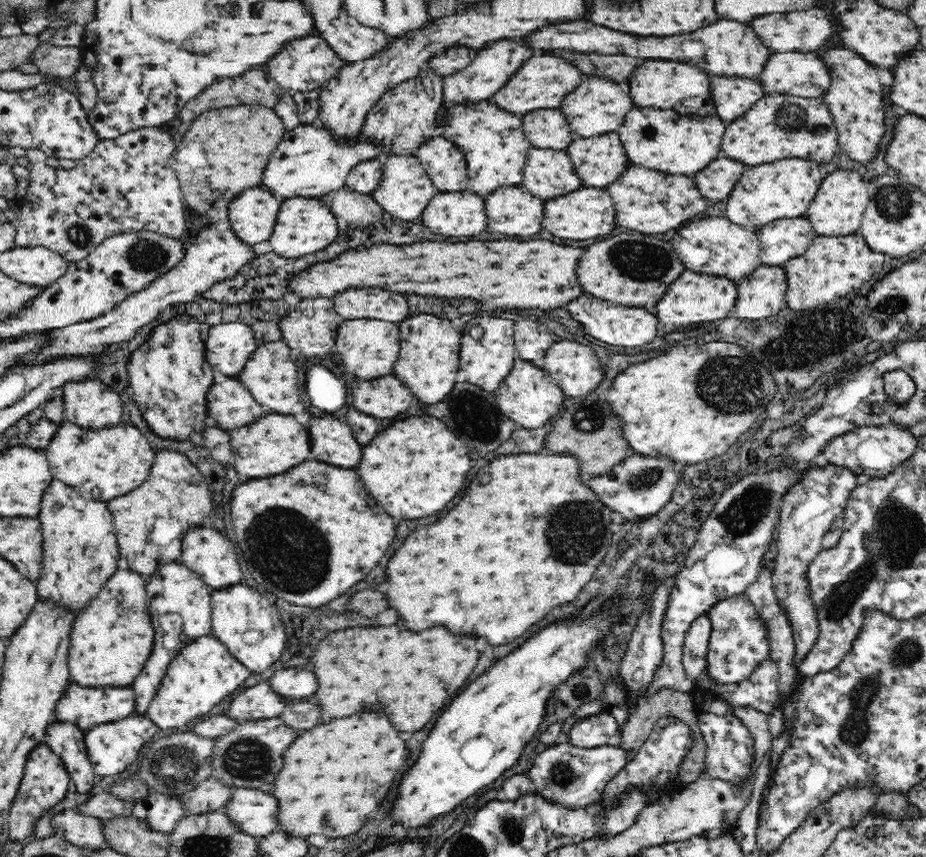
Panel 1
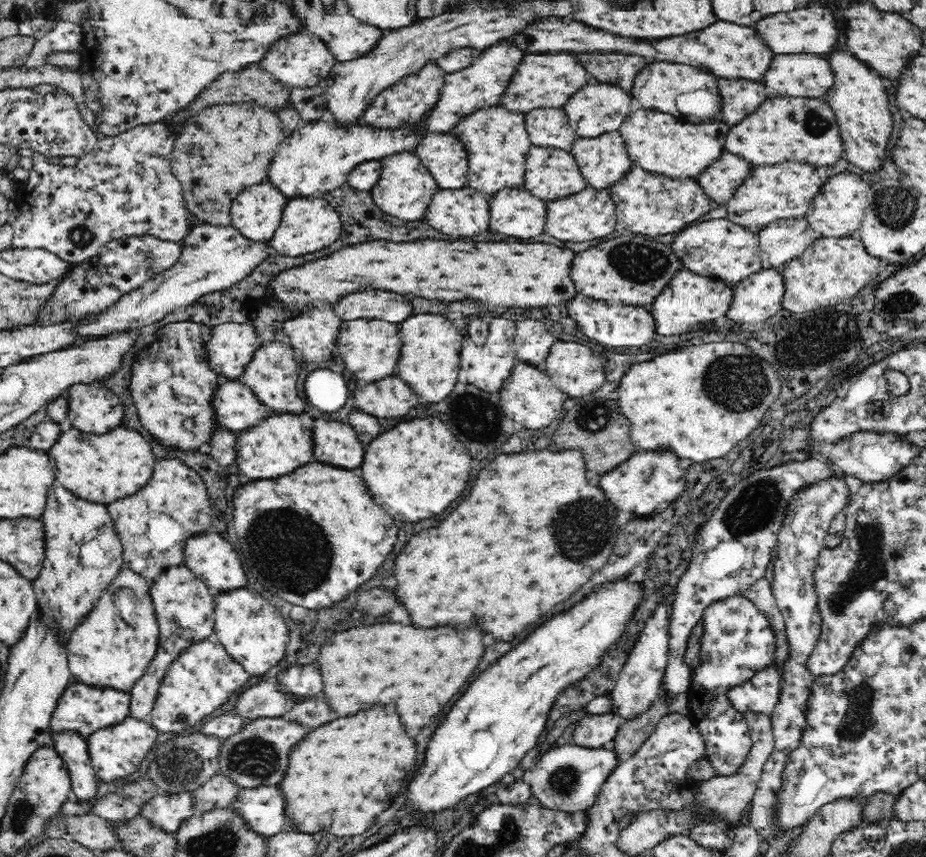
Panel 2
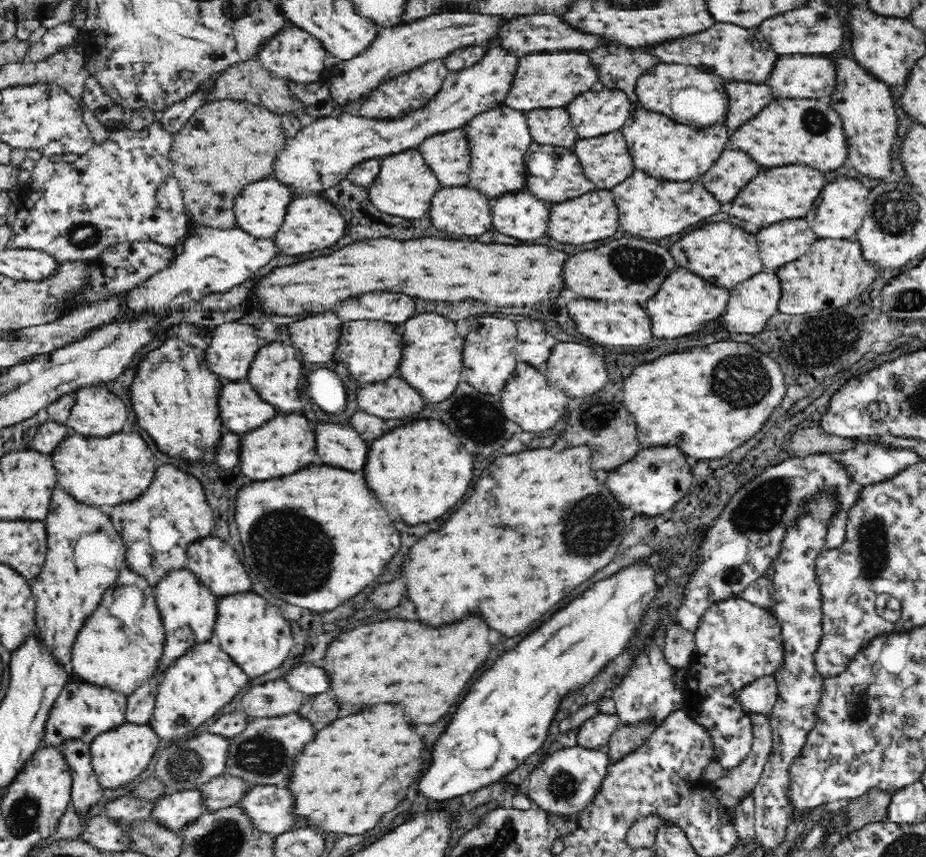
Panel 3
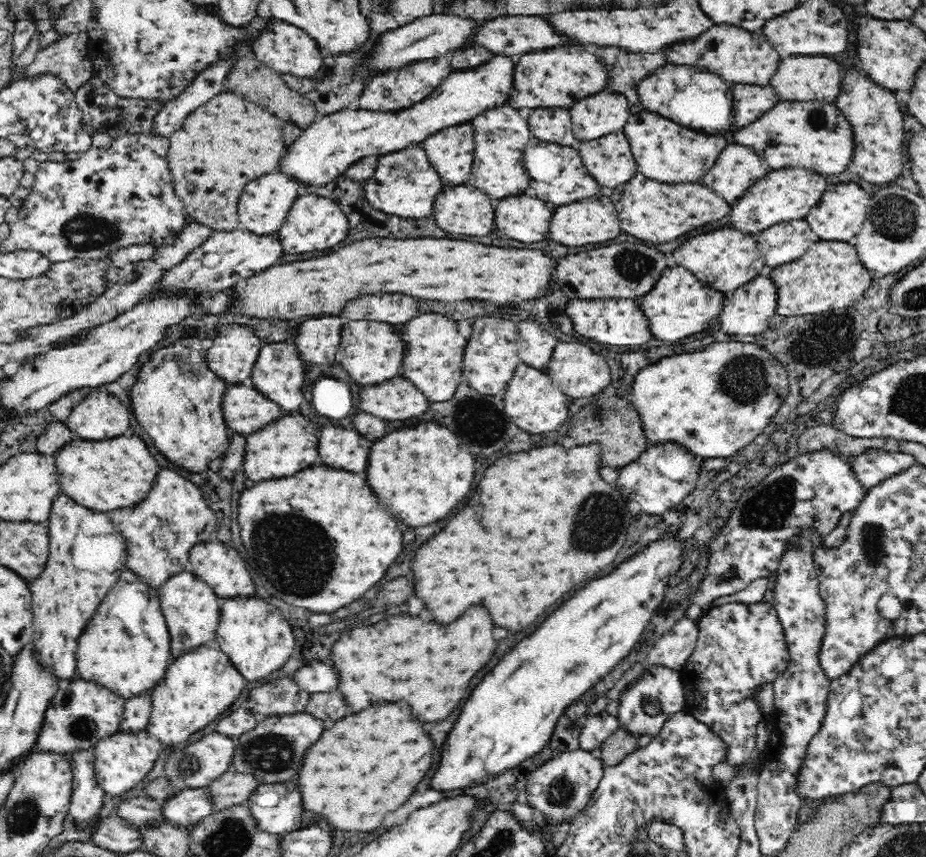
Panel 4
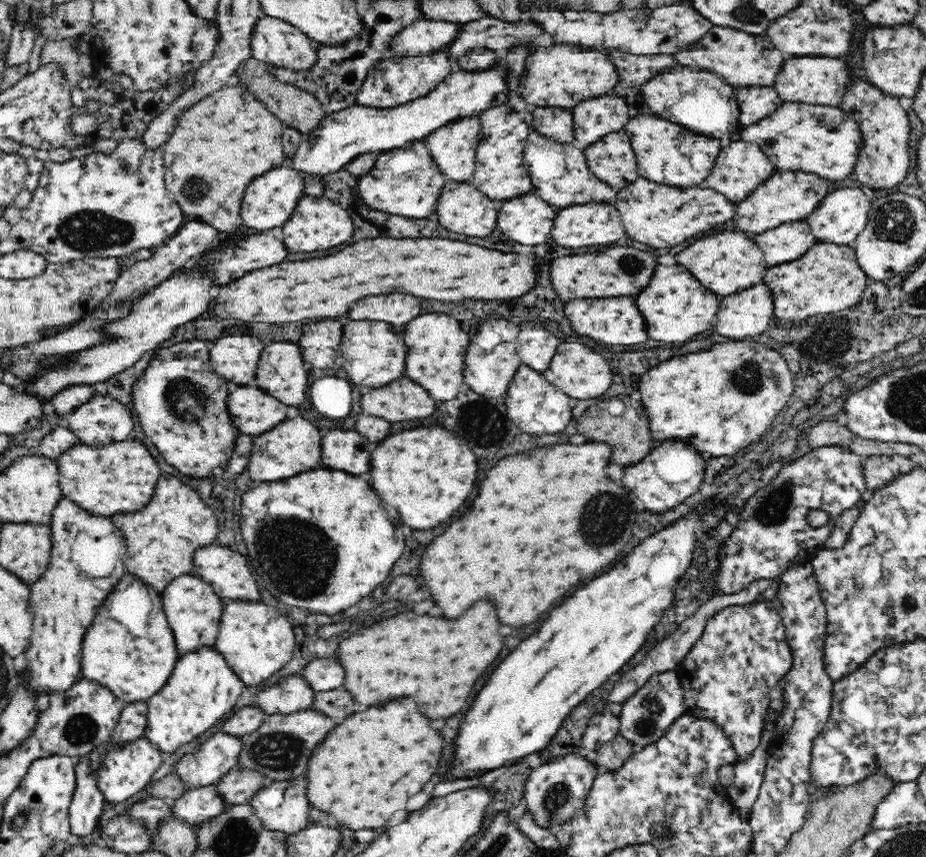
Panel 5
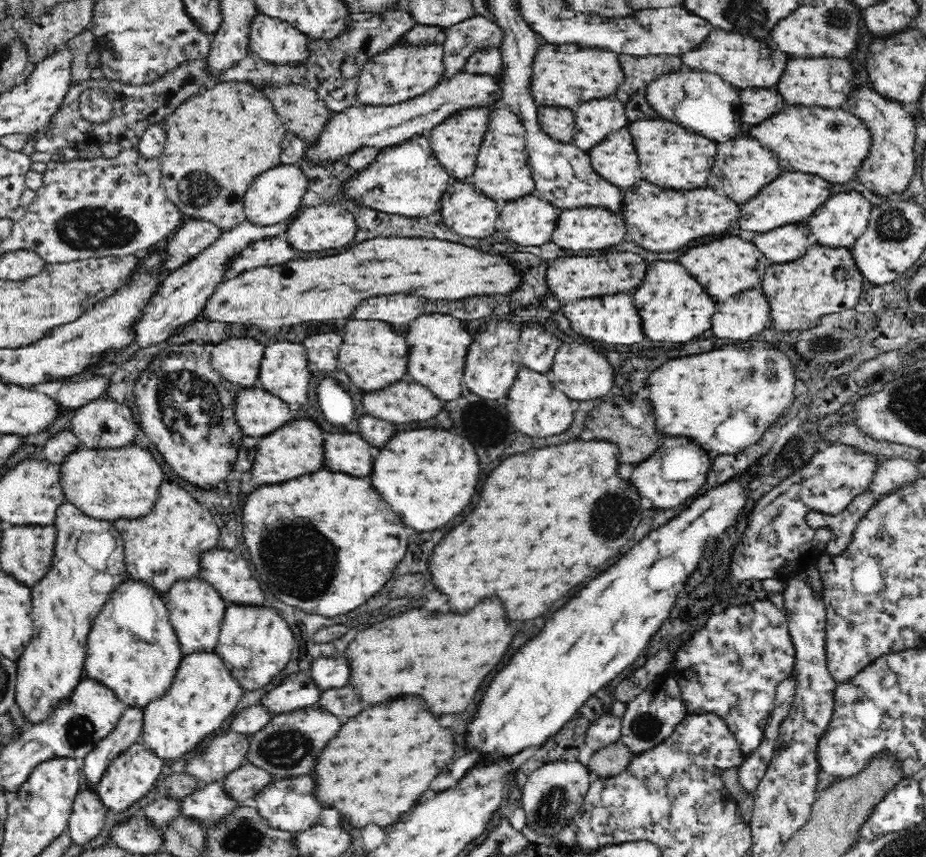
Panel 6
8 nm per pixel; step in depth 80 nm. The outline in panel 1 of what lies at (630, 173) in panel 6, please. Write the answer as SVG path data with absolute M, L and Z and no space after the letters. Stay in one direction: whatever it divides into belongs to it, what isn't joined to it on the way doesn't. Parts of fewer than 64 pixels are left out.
M616 132L598 138L575 137L567 148L566 152L582 186L604 188L628 166L626 152Z

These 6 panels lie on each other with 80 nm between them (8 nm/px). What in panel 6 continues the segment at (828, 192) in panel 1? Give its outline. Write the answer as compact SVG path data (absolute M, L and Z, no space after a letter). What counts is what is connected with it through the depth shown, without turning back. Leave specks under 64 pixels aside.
M840 192L828 198L812 218L808 228L824 246L850 246L866 227L873 205L860 192Z

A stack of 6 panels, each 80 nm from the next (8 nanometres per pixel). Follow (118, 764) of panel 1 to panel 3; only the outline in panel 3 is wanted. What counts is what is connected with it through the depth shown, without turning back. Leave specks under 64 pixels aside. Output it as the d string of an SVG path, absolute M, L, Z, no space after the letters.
M127 720L120 726L96 734L89 744L89 751L91 765L95 770L98 782L104 789L116 789L132 781L146 769L154 751L161 742L159 734L149 723L142 724L140 722L128 722Z

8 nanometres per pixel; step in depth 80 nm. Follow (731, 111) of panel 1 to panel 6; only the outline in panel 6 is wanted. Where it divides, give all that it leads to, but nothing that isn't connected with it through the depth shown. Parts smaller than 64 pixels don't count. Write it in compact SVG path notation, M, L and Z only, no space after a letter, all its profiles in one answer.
M748 88L748 90L740 90L740 104L742 104L741 121L746 124L758 124L770 118L770 114L782 110L784 100L776 90Z

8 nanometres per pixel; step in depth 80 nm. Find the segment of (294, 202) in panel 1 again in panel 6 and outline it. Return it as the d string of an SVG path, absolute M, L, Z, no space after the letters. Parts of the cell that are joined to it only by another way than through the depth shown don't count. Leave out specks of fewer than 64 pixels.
M325 202L318 206L302 206L302 210L287 222L286 238L294 250L302 252L318 252L328 248L346 246L356 234L356 224L350 212L339 204Z

